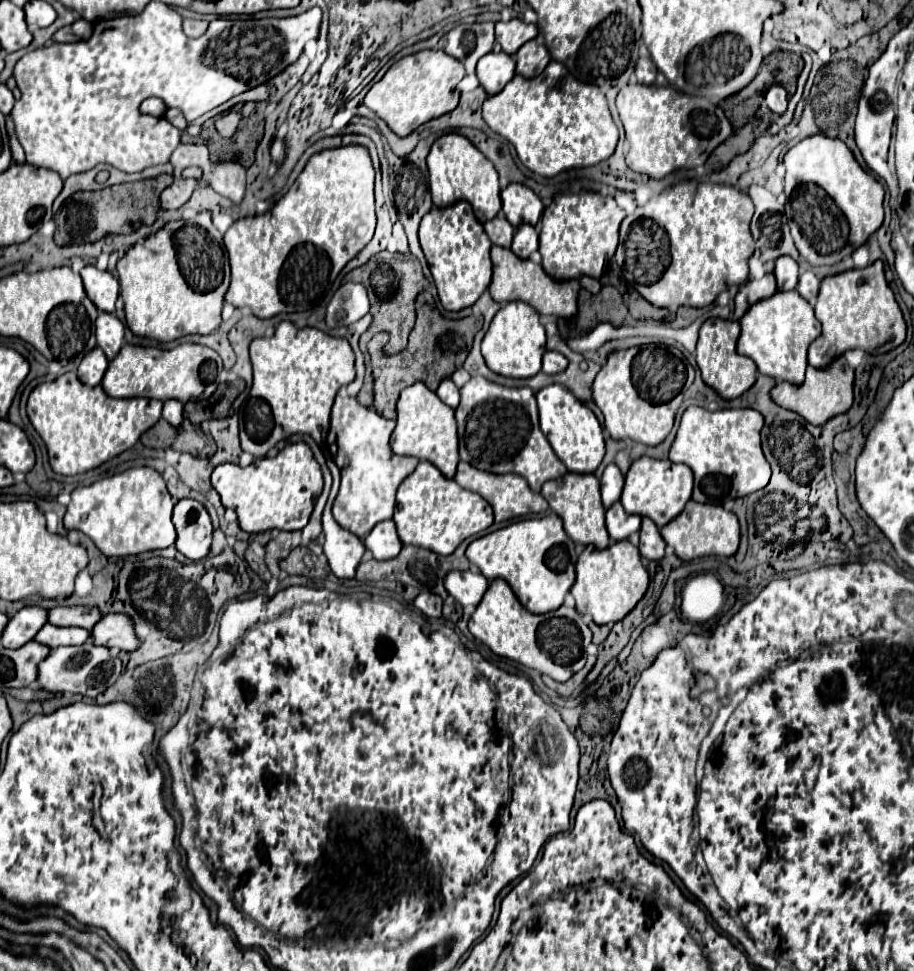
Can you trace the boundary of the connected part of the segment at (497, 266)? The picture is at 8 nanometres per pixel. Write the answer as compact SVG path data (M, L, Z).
M493 245L491 247L491 261L493 261L493 279L489 285L489 293L497 303L509 303L509 301L523 301L537 309L537 313L543 315L555 315L555 317L571 317L577 313L577 293L579 293L579 281L555 281L549 277L539 263L533 263L531 259L519 259L511 249L503 249Z

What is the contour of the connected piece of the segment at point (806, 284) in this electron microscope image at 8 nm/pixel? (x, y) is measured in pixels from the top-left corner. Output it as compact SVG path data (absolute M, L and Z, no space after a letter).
M805 271L801 277L799 277L799 285L797 285L797 291L801 293L801 297L805 297L811 305L815 305L815 299L819 295L819 285L821 281L815 277L813 271Z

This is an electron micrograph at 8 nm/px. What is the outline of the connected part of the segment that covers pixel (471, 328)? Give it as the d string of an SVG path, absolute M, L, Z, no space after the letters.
M423 295L417 297L415 305L417 305L417 323L409 335L409 345L405 351L401 351L397 355L381 353L379 335L373 337L367 345L369 355L371 355L371 365L373 365L373 377L375 377L375 403L373 403L373 407L379 415L383 415L387 419L397 417L395 405L397 405L399 393L405 387L409 387L417 381L423 381L431 391L435 391L441 379L451 377L451 373L465 363L467 353L471 351L471 345L473 345L473 337L477 333L475 317L465 317L465 319L457 319L457 321L447 319L439 313L439 309L425 303Z

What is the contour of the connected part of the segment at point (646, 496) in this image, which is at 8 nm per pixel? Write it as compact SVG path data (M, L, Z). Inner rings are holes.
M639 457L631 463L631 469L625 477L621 503L627 513L651 517L657 527L663 527L683 511L685 503L691 499L691 491L693 491L693 473L687 465L677 465L671 463L669 459L659 461L651 457Z

